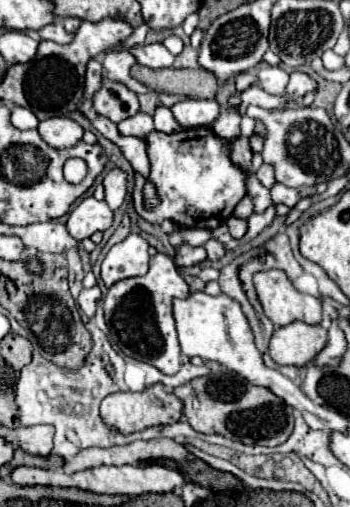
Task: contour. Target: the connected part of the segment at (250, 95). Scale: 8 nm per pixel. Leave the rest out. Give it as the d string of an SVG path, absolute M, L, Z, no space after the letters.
M258 84L248 86L248 88L240 94L240 98L242 98L240 114L244 114L244 108L248 108L250 104L256 104L256 106L266 108L266 110L278 110L278 108L282 108L282 106L286 104L284 98L278 98L278 96L272 96L272 94L268 94L268 92L264 92Z

